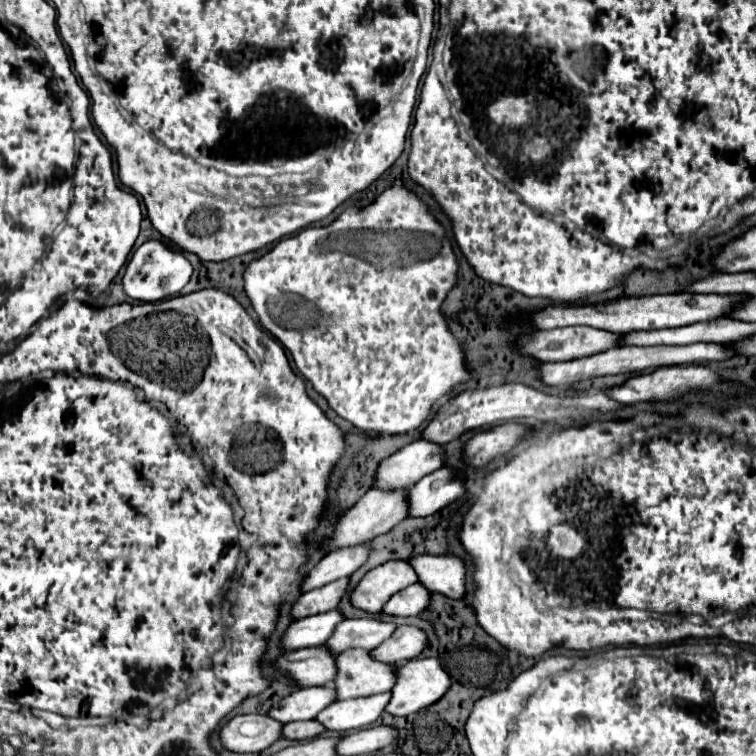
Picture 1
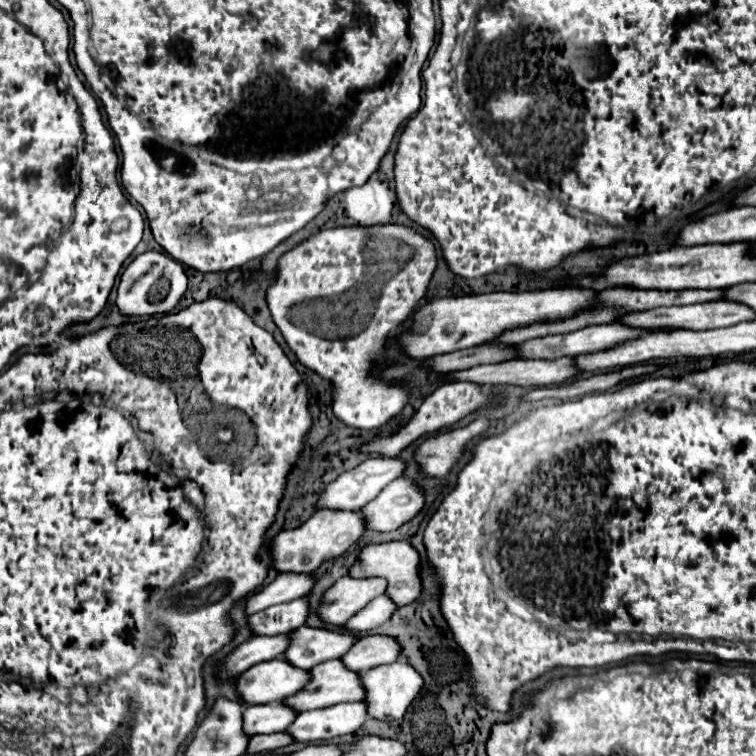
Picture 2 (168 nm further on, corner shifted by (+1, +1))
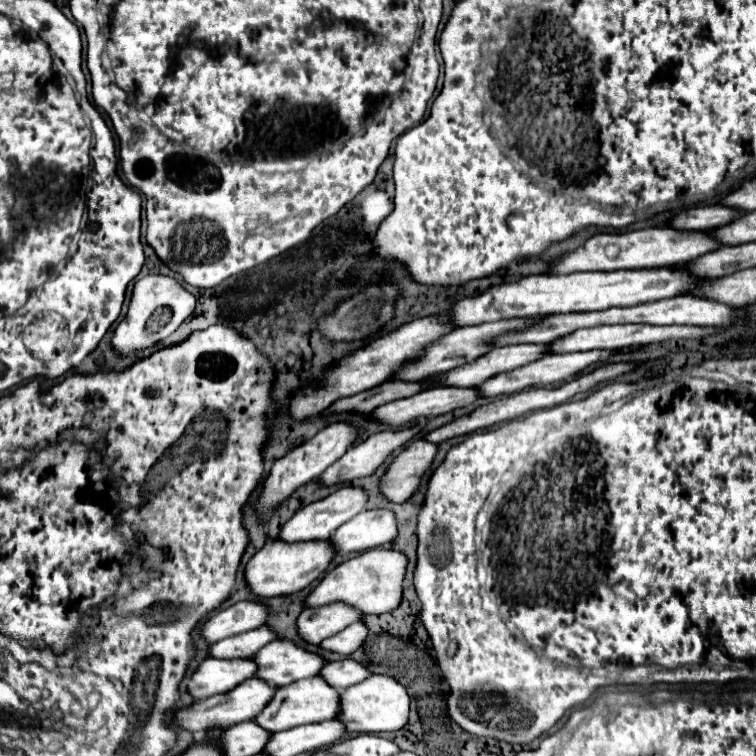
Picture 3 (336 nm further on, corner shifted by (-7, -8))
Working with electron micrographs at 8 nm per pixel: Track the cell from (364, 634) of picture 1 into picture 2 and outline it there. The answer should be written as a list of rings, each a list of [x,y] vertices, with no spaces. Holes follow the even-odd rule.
[[[298,627],[292,631],[292,643],[284,653],[284,659],[290,661],[294,667],[312,669],[318,663],[328,659],[344,657],[344,651],[356,643],[356,635],[344,629],[312,629],[312,627]]]

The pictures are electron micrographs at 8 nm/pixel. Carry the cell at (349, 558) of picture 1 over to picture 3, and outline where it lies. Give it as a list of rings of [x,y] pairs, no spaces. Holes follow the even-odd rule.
[[[238,602],[222,612],[214,612],[200,626],[200,634],[206,642],[214,644],[222,638],[242,634],[254,628],[260,628],[266,620],[266,608],[256,602]]]

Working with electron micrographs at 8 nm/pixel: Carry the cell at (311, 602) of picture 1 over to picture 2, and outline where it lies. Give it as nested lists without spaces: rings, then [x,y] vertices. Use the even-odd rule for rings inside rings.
[[[300,597],[254,613],[250,617],[250,627],[254,635],[278,635],[306,625],[308,615],[310,615],[310,597]]]

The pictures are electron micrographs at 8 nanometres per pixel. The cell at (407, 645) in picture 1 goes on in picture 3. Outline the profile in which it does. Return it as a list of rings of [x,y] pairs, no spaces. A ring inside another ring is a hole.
[[[344,658],[344,660],[338,660],[338,662],[324,664],[324,668],[318,674],[324,676],[324,680],[328,680],[328,684],[332,684],[332,688],[346,690],[346,688],[366,680],[366,676],[370,672],[364,668],[364,664],[358,664],[356,660]]]

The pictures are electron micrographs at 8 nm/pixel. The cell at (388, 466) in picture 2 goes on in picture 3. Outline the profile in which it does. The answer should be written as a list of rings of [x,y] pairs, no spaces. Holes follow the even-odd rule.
[[[344,486],[340,490],[336,490],[334,494],[326,496],[324,500],[318,500],[318,502],[312,502],[308,506],[304,506],[302,510],[298,510],[280,530],[278,534],[278,540],[282,542],[308,542],[308,540],[328,540],[332,536],[332,532],[348,522],[352,516],[360,514],[366,506],[366,492],[362,488],[356,488],[356,486]]]

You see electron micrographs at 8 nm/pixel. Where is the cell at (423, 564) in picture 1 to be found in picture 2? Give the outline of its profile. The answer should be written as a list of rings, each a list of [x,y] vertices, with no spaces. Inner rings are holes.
[[[390,541],[382,545],[366,545],[354,567],[350,569],[352,577],[384,577],[388,579],[386,593],[398,605],[408,605],[422,593],[422,577],[420,577],[420,553],[406,541]]]

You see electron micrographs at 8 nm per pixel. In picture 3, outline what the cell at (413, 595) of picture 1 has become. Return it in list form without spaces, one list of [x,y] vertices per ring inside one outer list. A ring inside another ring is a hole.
[[[354,622],[348,628],[344,628],[342,632],[338,632],[336,636],[330,636],[326,640],[320,642],[320,648],[328,650],[328,652],[336,652],[340,656],[350,656],[352,652],[356,652],[364,640],[366,640],[368,628],[364,622]]]

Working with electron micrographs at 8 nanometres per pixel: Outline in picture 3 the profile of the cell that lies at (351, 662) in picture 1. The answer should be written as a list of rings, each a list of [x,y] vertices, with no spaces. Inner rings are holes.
[[[312,676],[306,680],[296,680],[288,686],[282,686],[276,690],[276,696],[264,706],[264,712],[254,718],[254,722],[268,730],[268,732],[278,732],[278,730],[290,730],[294,726],[302,724],[314,724],[314,722],[324,722],[324,720],[334,720],[340,712],[340,692],[324,682],[320,676]]]

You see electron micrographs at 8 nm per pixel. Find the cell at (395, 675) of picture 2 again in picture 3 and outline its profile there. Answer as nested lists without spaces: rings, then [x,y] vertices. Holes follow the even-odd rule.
[[[368,676],[364,682],[354,684],[352,688],[346,688],[340,692],[342,700],[342,712],[340,722],[344,724],[346,732],[358,732],[358,734],[376,734],[376,732],[390,732],[400,730],[408,722],[408,710],[410,710],[410,696],[404,686],[398,684],[398,680],[390,676]]]

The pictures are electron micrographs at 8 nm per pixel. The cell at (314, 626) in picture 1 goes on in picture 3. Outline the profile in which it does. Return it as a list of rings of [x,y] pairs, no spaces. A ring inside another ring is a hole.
[[[206,658],[188,680],[188,694],[192,698],[208,698],[214,694],[224,694],[236,688],[240,682],[252,678],[256,664],[248,658],[238,660],[216,660]]]

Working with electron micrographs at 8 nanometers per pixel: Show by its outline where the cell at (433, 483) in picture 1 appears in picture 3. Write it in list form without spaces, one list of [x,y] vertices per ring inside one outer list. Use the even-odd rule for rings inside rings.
[[[364,510],[348,524],[342,524],[332,536],[330,544],[336,554],[360,552],[392,542],[398,536],[396,518],[388,510]]]

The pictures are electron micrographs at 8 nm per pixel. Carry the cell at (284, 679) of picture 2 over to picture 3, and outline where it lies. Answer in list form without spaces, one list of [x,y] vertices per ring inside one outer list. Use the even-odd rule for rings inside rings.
[[[256,678],[244,680],[244,684],[238,684],[236,690],[226,692],[224,696],[210,696],[208,700],[196,700],[190,706],[178,708],[176,714],[174,714],[172,726],[180,728],[180,730],[194,732],[194,734],[204,734],[204,732],[210,732],[210,730],[216,730],[216,728],[220,728],[220,730],[230,728],[232,724],[252,720],[252,716],[262,712],[262,708],[270,702],[274,692],[276,692],[276,686],[270,686],[262,680],[256,680]]]

